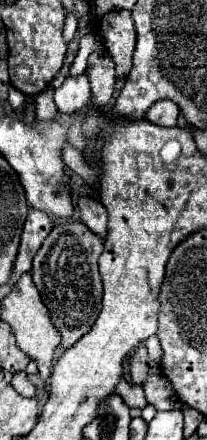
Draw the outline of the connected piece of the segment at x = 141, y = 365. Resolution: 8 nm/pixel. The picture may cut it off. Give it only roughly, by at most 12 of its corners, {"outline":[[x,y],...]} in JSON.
{"outline":[[139,344],[131,356],[131,382],[141,384],[147,376],[147,350]]}

